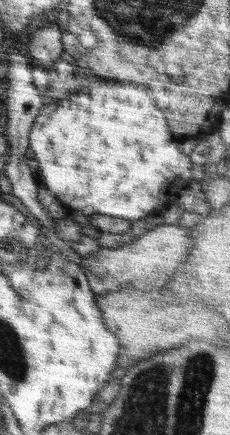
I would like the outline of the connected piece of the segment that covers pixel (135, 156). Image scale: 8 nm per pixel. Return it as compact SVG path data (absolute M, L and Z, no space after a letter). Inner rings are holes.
M97 83L89 89L93 91L83 87L83 91L64 99L49 101L33 121L28 147L34 153L40 185L53 193L61 205L87 216L110 215L134 222L148 213L163 213L178 201L179 192L191 181L190 157L181 153L179 139L171 137L163 113L153 105L145 89L121 83Z

